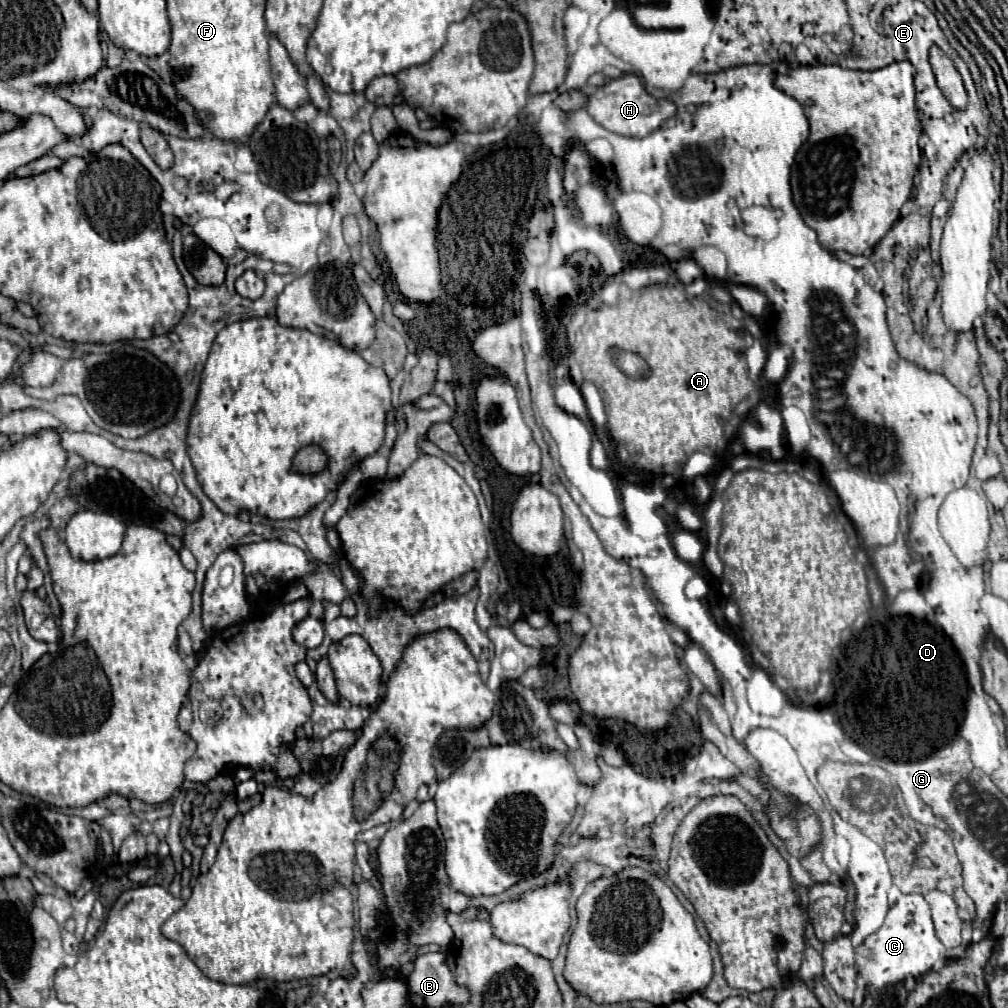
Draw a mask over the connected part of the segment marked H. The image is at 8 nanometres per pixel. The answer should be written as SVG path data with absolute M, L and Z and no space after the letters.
M629 73L629 75L611 79L609 83L601 85L589 97L587 111L599 125L603 125L605 129L609 129L613 133L627 135L627 137L647 137L655 129L659 129L669 117L673 117L677 113L677 107L669 99L655 99L653 95L649 95L645 91L641 79L633 73Z

